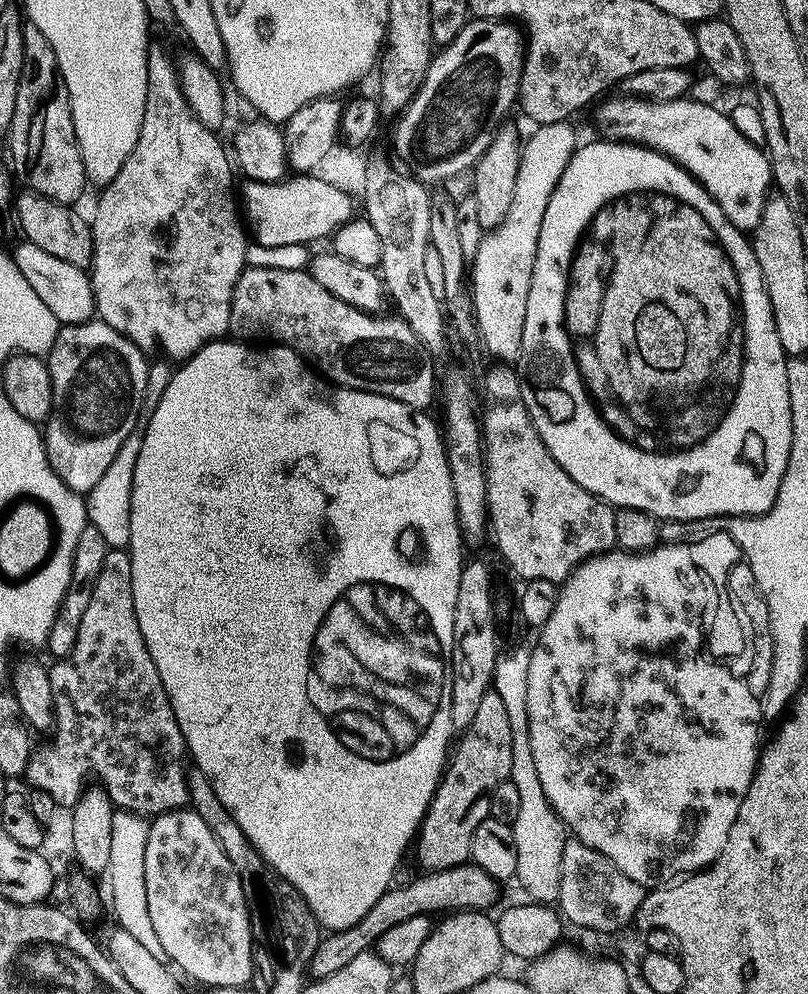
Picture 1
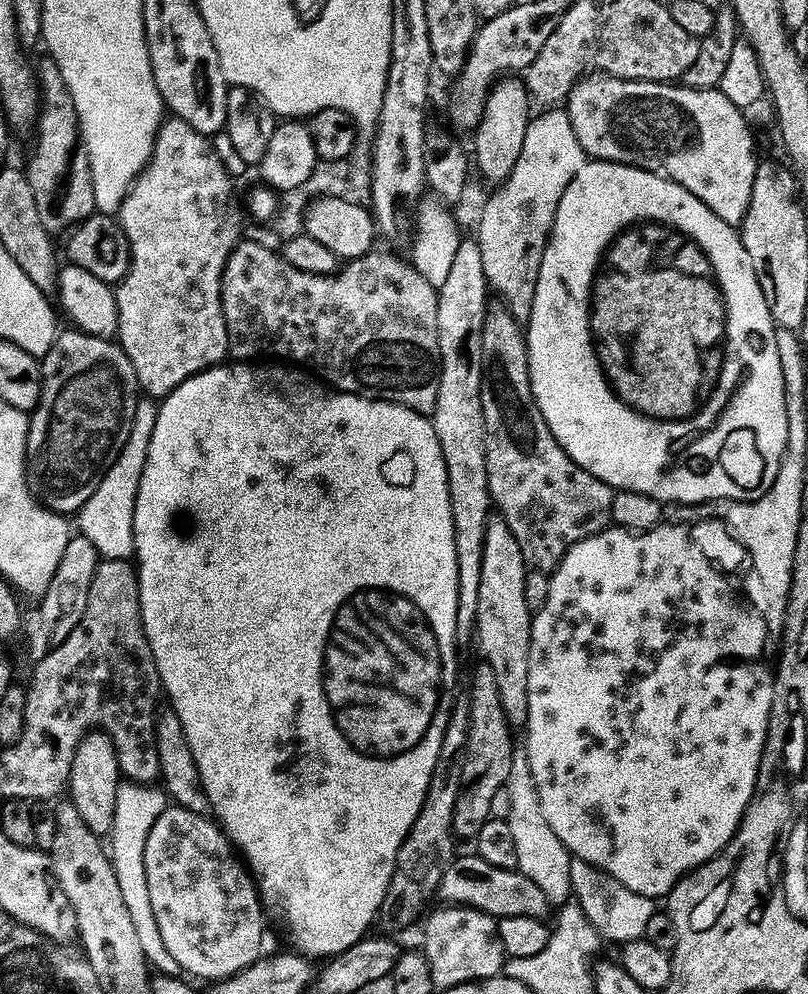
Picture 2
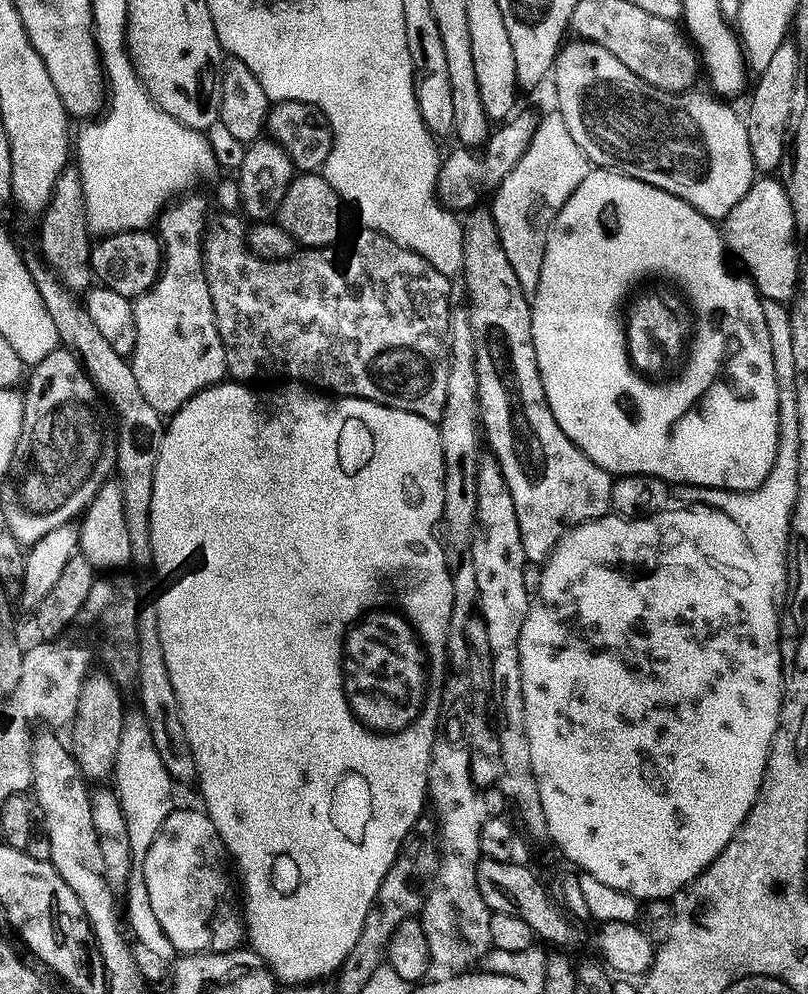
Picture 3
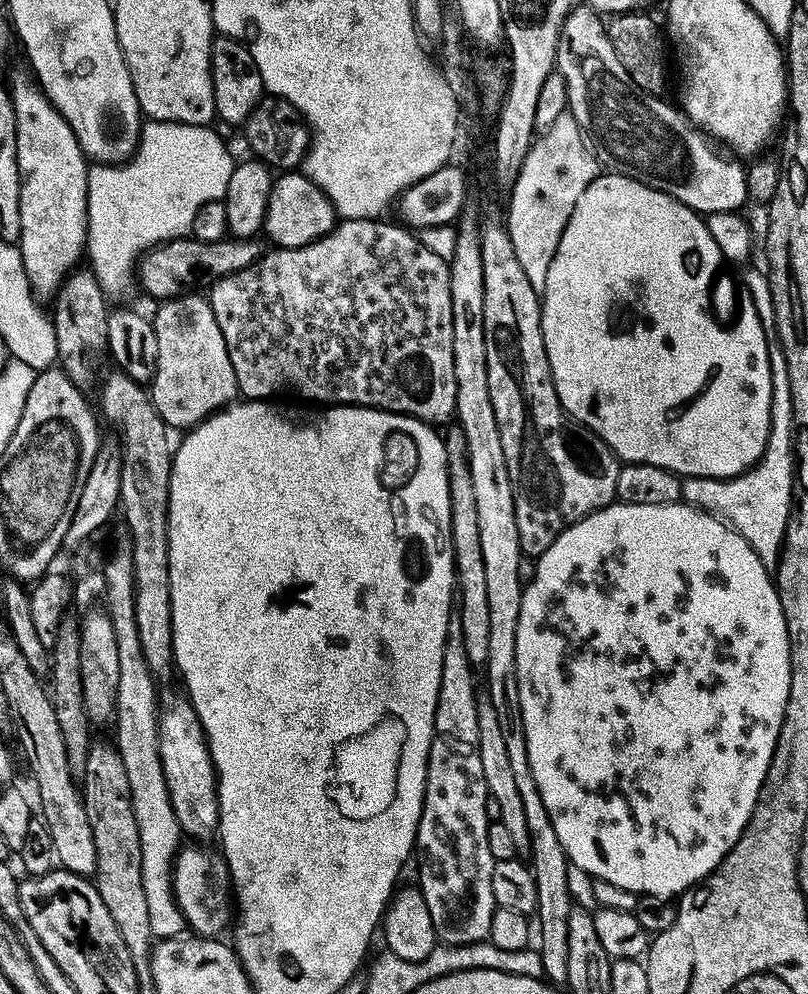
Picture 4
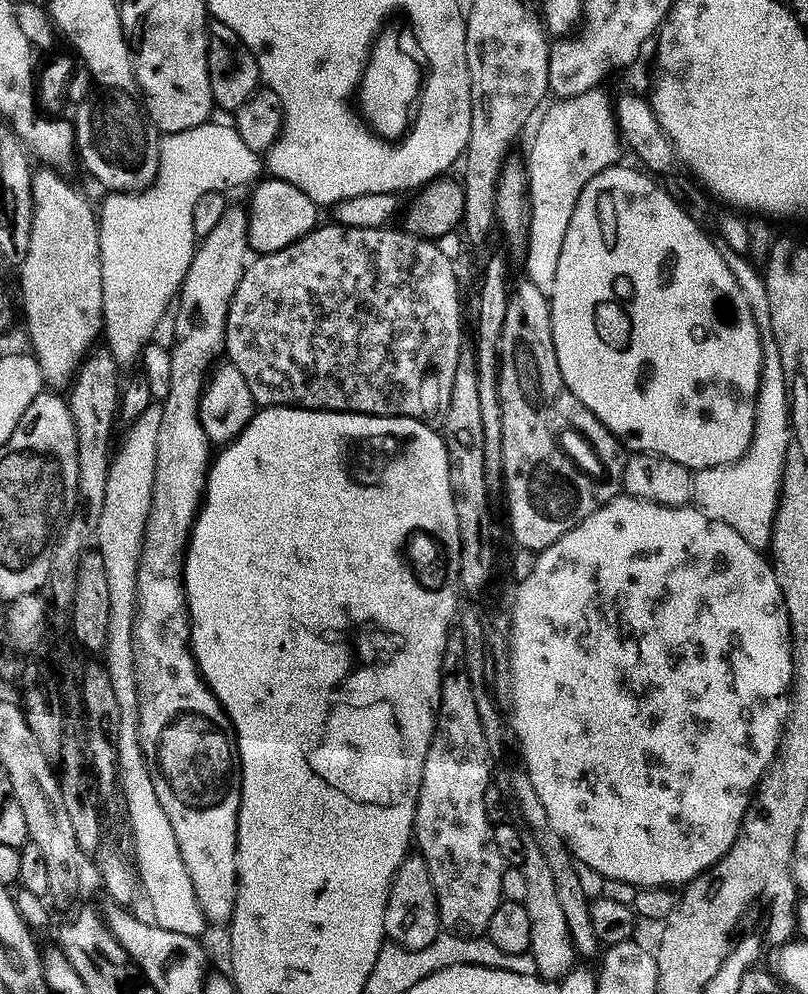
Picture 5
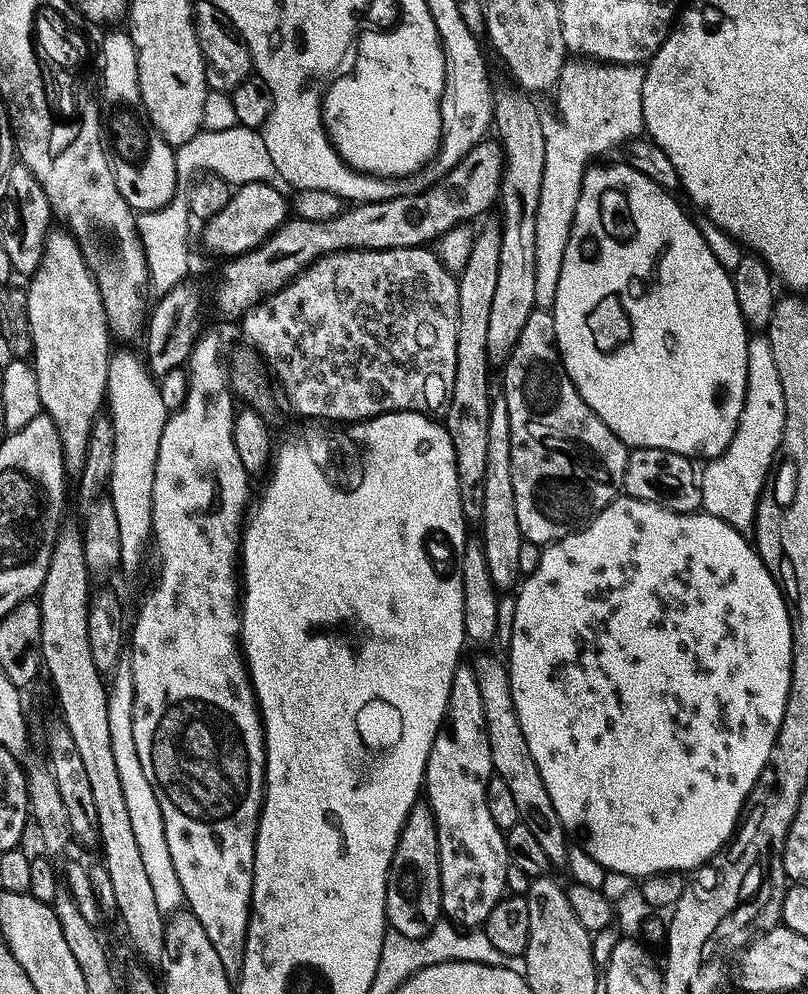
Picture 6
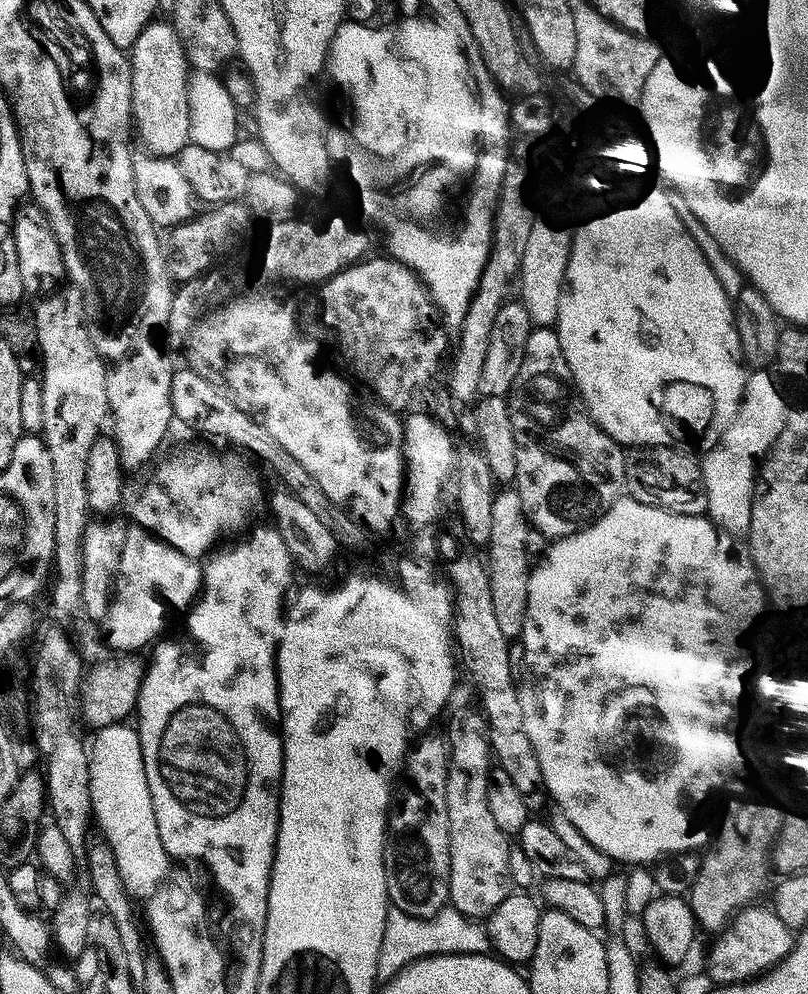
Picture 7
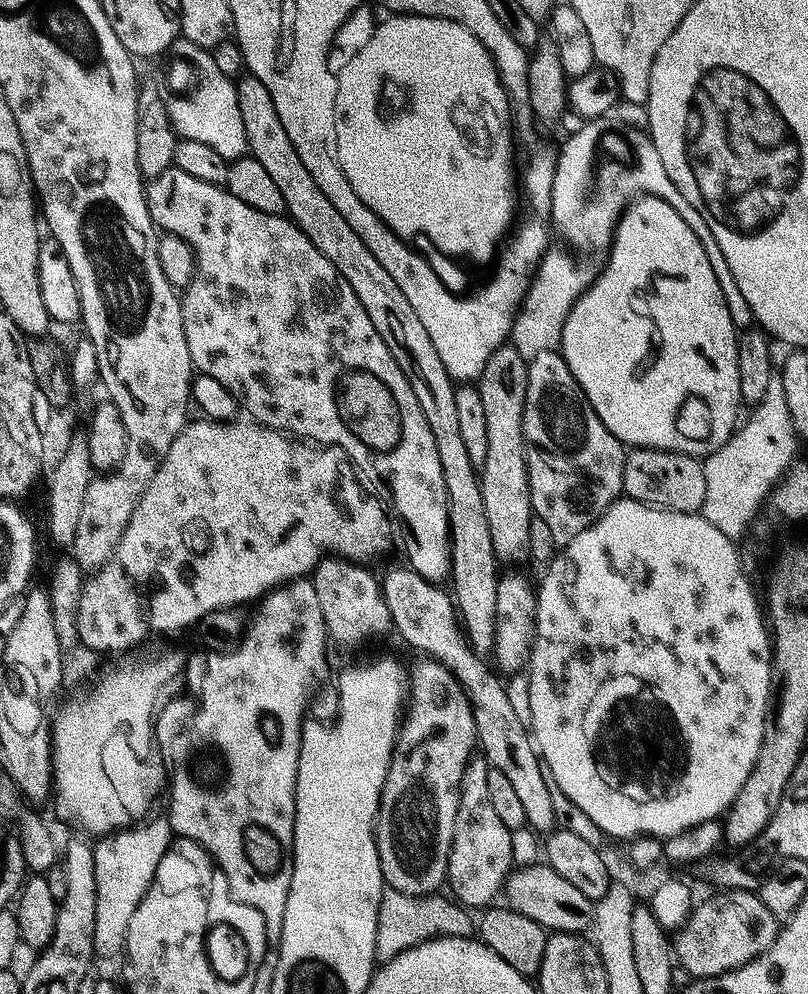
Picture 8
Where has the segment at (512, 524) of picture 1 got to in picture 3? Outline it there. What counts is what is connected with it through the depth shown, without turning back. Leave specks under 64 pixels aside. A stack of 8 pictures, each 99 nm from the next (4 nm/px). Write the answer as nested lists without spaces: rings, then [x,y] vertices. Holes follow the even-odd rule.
[[[480,206],[467,217],[464,230],[464,270],[462,280],[468,283],[468,296],[472,299],[470,315],[472,317],[472,329],[476,335],[476,369],[478,370],[478,390],[480,391],[480,418],[482,432],[486,437],[486,444],[490,447],[491,455],[495,456],[500,464],[502,474],[506,474],[506,486],[510,486],[510,495],[514,498],[514,506],[518,509],[518,527],[522,530],[522,546],[526,550],[526,558],[529,564],[545,565],[552,556],[552,552],[560,544],[560,539],[568,532],[572,532],[578,526],[600,520],[603,516],[612,512],[612,485],[614,478],[602,466],[598,466],[590,458],[586,458],[584,451],[558,426],[558,418],[554,418],[554,410],[550,410],[550,402],[546,398],[546,390],[542,386],[542,374],[538,370],[538,354],[534,350],[534,326],[532,325],[532,305],[530,298],[522,290],[522,282],[518,280],[518,274],[514,272],[514,266],[510,264],[510,258],[506,256],[506,250],[502,244],[502,238],[498,234],[498,226],[491,211],[487,207]]]

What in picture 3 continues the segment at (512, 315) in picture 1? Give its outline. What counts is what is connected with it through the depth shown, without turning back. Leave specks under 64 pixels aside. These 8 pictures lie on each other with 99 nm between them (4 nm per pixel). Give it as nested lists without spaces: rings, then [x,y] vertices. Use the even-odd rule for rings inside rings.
[[[558,114],[548,117],[545,115],[534,134],[534,142],[530,142],[530,150],[526,150],[522,162],[518,162],[518,166],[514,166],[512,173],[501,182],[499,188],[495,189],[496,202],[491,204],[490,211],[496,220],[506,256],[510,258],[510,264],[514,266],[514,272],[522,282],[522,290],[529,298],[535,297],[542,282],[542,266],[548,253],[548,239],[552,237],[552,230],[556,226],[560,211],[564,209],[566,202],[570,202],[574,190],[578,190],[578,186],[586,182],[589,171],[590,165],[586,154],[574,142],[574,138],[570,138],[564,119]]]

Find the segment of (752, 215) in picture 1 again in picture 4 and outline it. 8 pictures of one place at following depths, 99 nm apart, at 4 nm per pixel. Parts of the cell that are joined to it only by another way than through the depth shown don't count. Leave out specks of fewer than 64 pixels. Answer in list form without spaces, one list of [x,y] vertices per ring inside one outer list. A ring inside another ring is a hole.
[[[577,6],[566,18],[558,42],[556,72],[568,87],[568,112],[578,122],[578,126],[584,132],[584,139],[596,153],[596,159],[601,165],[608,167],[609,164],[612,167],[609,169],[631,176],[633,180],[682,202],[690,210],[701,213],[705,217],[723,212],[739,213],[740,207],[749,203],[748,173],[745,165],[740,165],[743,163],[739,159],[721,151],[708,133],[697,128],[690,117],[675,103],[667,104],[667,99],[651,96],[638,87],[634,78],[630,78],[626,66],[622,66],[622,58],[618,58],[618,50],[614,50],[610,42],[607,23],[594,9]]]

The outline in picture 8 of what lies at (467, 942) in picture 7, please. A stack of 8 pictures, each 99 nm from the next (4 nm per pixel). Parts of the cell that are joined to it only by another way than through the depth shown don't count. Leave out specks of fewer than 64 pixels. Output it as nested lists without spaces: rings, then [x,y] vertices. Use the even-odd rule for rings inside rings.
[[[391,890],[385,891],[384,900],[380,903],[376,939],[376,959],[381,965],[389,964],[406,950],[431,940],[438,940],[445,936],[467,940],[473,935],[473,913],[457,903],[455,899],[443,900],[442,897],[443,895],[437,894],[427,898],[417,898]]]

